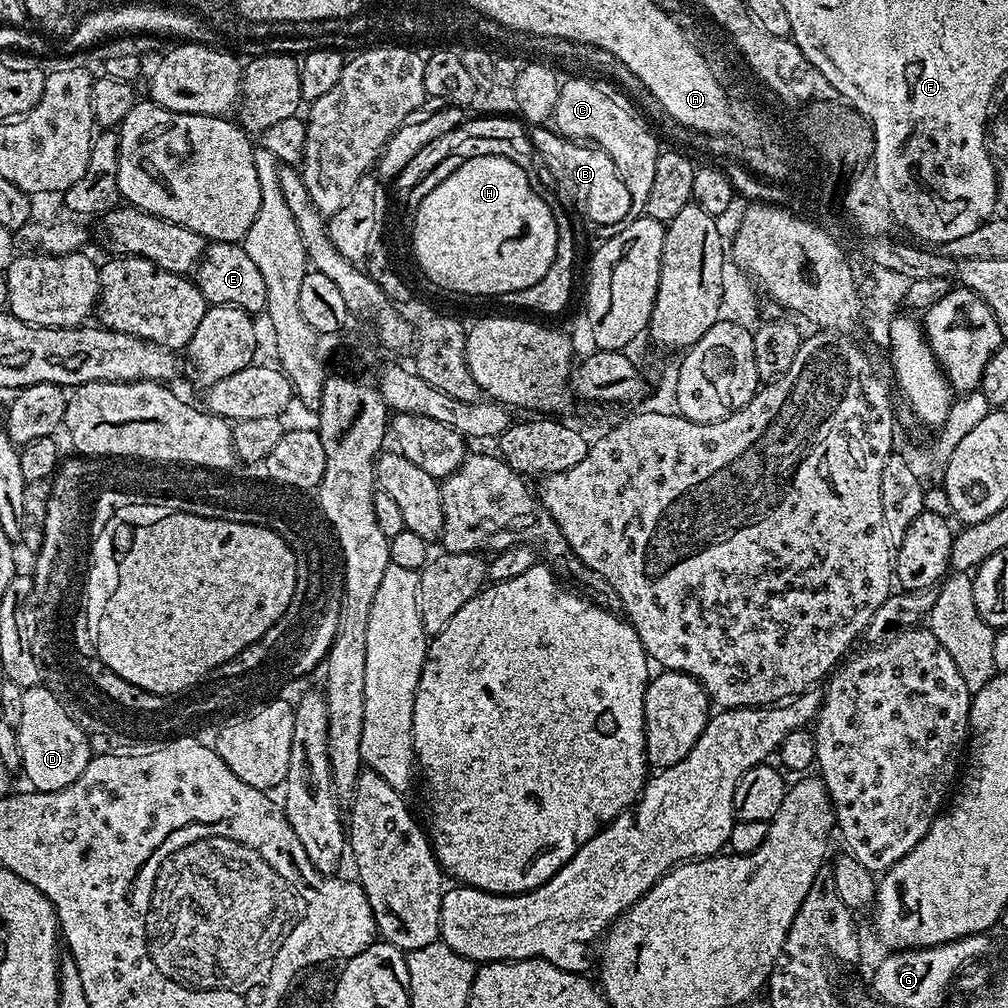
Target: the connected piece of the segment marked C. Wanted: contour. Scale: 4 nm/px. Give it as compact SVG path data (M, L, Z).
M565 79L558 94L554 128L568 140L591 142L610 154L622 182L626 182L626 190L630 190L632 212L640 214L646 206L646 194L650 194L650 185L654 182L654 162L658 162L661 149L656 148L653 129L646 123L645 117L631 103L616 100L615 95L615 91L595 80Z

